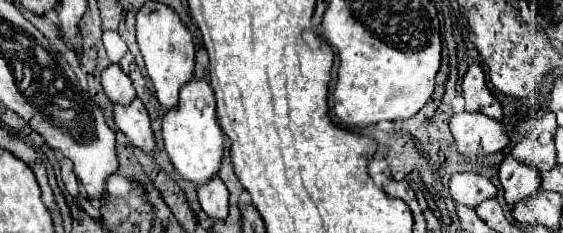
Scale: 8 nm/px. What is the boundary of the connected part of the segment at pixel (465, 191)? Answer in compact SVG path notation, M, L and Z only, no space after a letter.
M457 173L451 179L451 199L465 207L477 207L483 199L497 195L495 185L477 173Z

